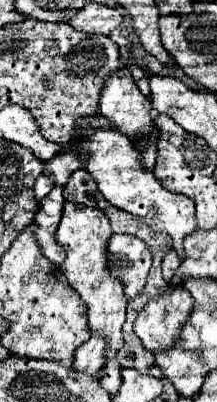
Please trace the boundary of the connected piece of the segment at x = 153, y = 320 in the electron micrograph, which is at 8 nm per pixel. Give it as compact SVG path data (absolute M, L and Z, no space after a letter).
M183 287L165 291L159 299L149 301L135 321L135 335L151 353L161 353L177 345L183 323L187 323L193 297Z

